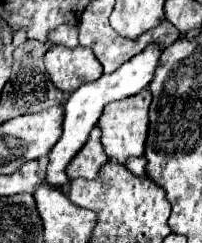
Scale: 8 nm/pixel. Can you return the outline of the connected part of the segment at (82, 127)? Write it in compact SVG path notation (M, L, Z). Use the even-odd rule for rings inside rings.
M151 44L145 52L141 52L139 56L133 56L129 62L125 62L113 74L103 74L99 80L83 84L81 88L77 88L71 94L71 98L65 102L63 136L53 146L53 150L49 152L49 164L45 168L45 180L43 180L45 184L51 184L53 188L61 188L61 186L65 186L65 184L71 182L69 176L67 176L67 172L65 172L65 168L73 160L73 156L83 148L83 144L87 142L89 132L95 128L95 124L97 124L97 120L99 120L99 116L103 112L103 106L107 102L113 102L113 100L135 96L139 90L143 90L151 82L151 78L153 78L153 72L155 72L157 62L159 62L159 54L161 54L161 48L157 48L155 44Z

